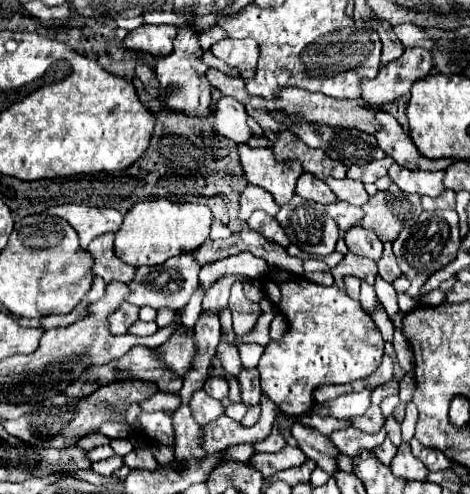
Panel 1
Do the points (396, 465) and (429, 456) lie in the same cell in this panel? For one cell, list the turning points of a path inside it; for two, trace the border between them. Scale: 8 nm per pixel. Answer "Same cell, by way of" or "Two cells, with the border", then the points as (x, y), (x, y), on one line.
Two cells, with the border (409, 443), (413, 456), (421, 460), (421, 462), (425, 464), (425, 466), (430, 470), (430, 472)

